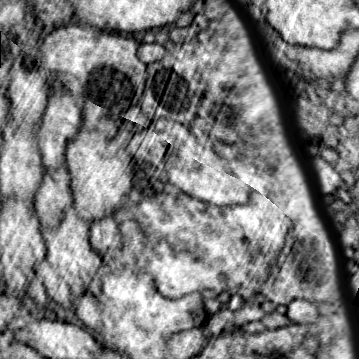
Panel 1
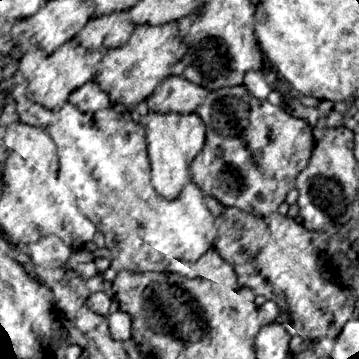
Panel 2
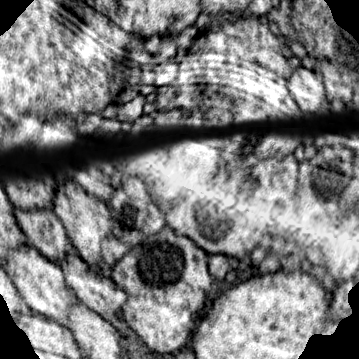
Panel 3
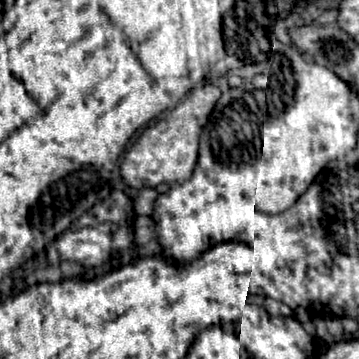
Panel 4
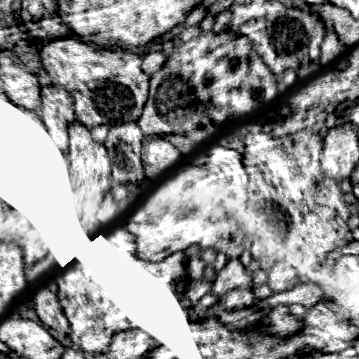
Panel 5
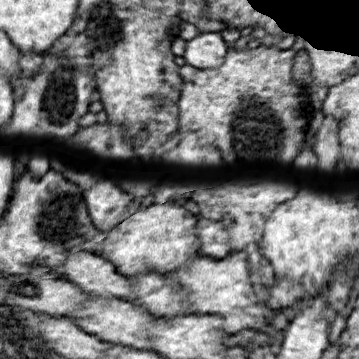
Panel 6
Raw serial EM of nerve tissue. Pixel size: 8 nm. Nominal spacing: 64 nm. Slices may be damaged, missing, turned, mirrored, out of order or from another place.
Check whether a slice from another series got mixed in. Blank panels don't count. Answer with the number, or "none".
4

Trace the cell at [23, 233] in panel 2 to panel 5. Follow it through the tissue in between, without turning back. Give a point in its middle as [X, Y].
[94, 313]

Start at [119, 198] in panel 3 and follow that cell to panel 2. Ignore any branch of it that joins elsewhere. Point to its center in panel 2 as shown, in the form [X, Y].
[178, 95]

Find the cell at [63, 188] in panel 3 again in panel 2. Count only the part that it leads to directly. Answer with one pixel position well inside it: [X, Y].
[136, 71]

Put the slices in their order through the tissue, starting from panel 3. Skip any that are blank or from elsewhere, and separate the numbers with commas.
3, 5, 1, 6, 2

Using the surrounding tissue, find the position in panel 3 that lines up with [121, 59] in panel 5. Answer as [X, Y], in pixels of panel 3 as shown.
[204, 296]

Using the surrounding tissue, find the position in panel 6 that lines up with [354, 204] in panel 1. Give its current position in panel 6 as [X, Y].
[243, 29]

